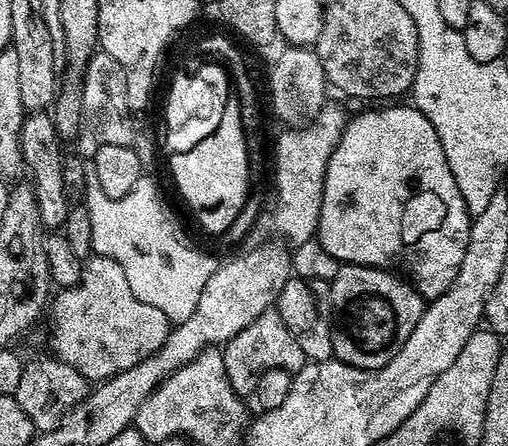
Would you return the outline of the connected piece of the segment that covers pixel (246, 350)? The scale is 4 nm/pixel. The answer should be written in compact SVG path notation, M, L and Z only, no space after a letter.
M274 309L261 313L257 321L249 321L249 325L245 325L245 329L241 329L241 333L234 335L222 348L229 385L240 397L247 397L257 389L261 373L269 369L285 369L292 373L299 371L309 360L301 351L296 336L296 332L289 330Z

